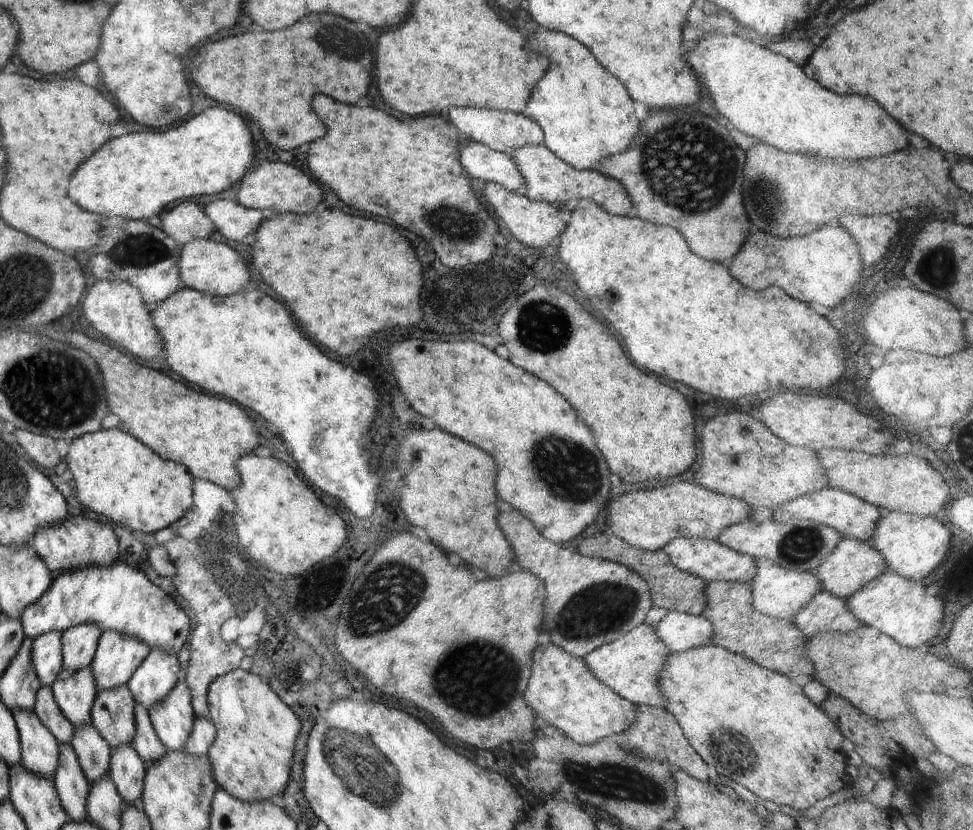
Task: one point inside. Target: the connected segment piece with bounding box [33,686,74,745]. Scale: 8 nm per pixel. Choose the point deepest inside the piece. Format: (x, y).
(46, 709)

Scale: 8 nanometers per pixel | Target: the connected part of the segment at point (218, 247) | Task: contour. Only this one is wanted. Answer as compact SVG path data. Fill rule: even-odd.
M210 237L204 240L194 240L190 244L181 246L178 270L184 286L200 292L208 292L212 296L236 294L250 280L250 274L244 266L242 256L236 250L232 250L228 244L214 242Z

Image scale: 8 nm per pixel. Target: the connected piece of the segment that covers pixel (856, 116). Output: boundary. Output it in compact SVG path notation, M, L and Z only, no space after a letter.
M706 36L704 40L700 38L696 46L686 54L686 60L688 66L696 72L700 82L704 76L704 88L710 94L714 108L730 120L732 128L752 138L758 138L766 144L772 144L780 150L850 160L850 158L878 158L908 146L904 128L896 120L892 120L872 98L838 96L822 88L816 80L808 78L800 70L800 66L790 62L786 56L774 54L768 48L756 46L752 42L744 42L738 36Z

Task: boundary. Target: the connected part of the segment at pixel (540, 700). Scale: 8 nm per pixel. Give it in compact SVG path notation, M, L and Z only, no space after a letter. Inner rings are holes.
M551 642L538 644L532 652L532 674L524 702L534 710L538 720L562 730L576 744L589 745L612 739L636 724L636 704L596 680L583 657L572 656Z

